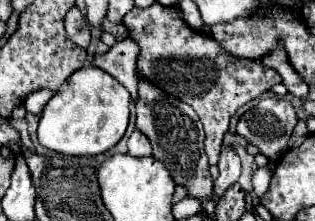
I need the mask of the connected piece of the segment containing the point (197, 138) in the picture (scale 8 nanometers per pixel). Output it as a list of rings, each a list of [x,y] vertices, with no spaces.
[[[139,78],[139,100],[135,104],[137,108],[137,128],[149,138],[153,144],[153,156],[161,160],[167,170],[171,172],[173,180],[177,184],[183,184],[189,188],[189,196],[201,200],[205,196],[211,196],[213,192],[213,178],[209,174],[207,154],[203,150],[203,124],[195,110],[181,100],[165,94],[151,82]]]

